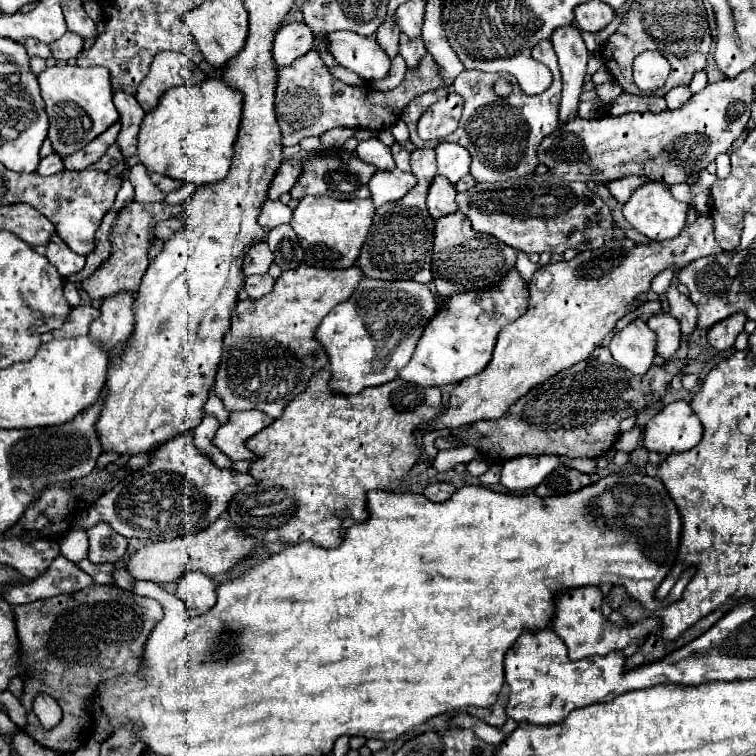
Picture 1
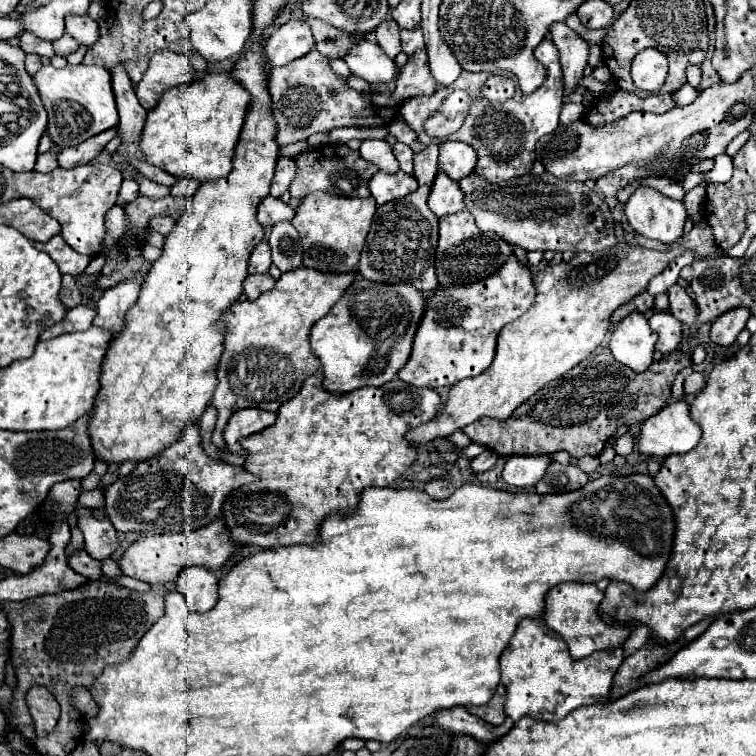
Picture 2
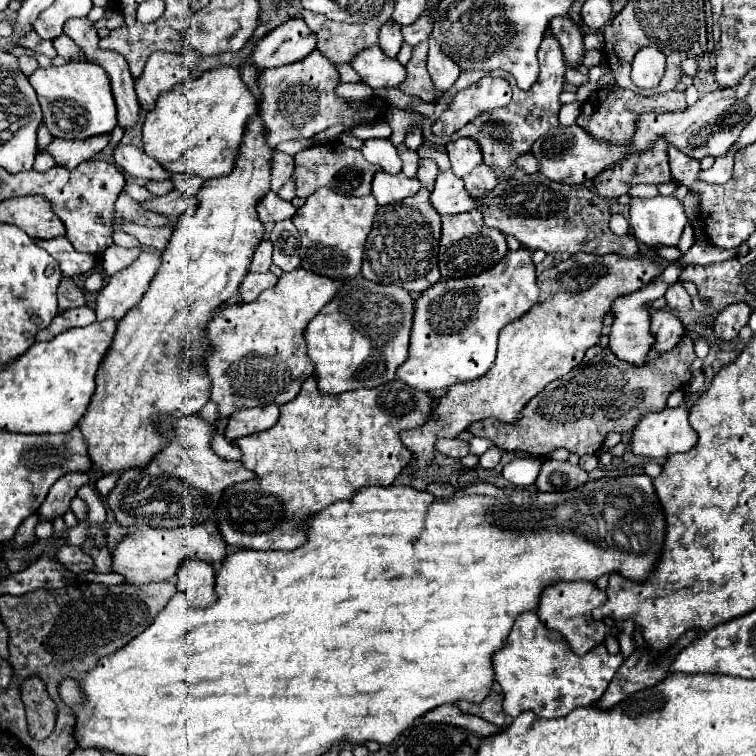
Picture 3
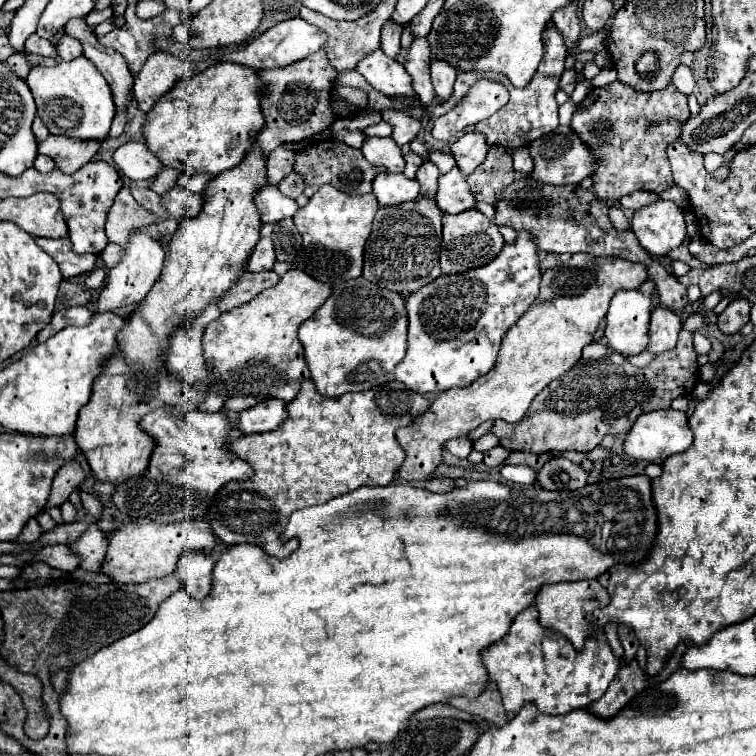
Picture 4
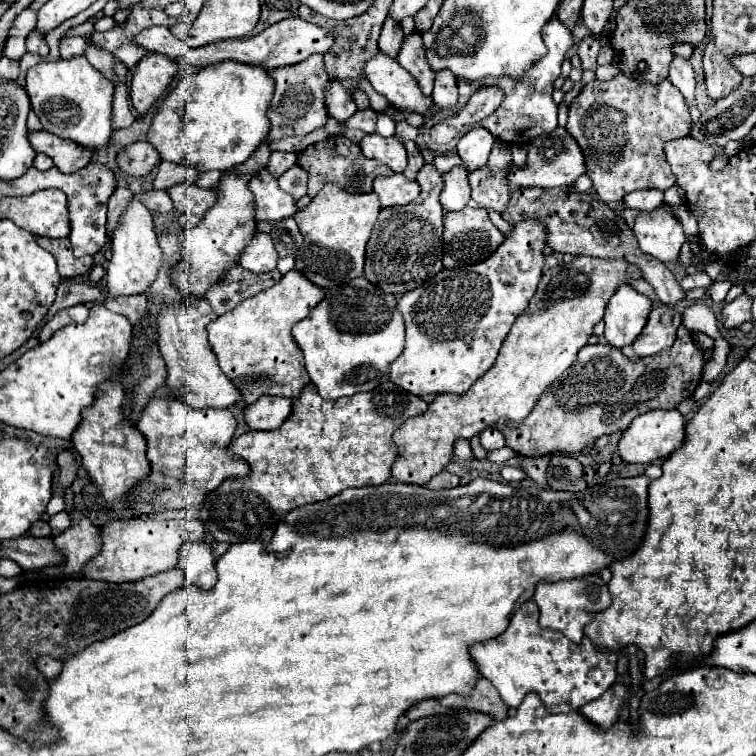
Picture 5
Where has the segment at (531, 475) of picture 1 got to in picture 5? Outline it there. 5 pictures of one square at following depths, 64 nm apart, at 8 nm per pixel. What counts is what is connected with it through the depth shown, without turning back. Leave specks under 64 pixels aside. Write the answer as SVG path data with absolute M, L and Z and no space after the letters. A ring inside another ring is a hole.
M504 466L500 470L500 476L506 480L506 482L518 482L522 478L526 478L526 472L522 468L514 468L514 466Z

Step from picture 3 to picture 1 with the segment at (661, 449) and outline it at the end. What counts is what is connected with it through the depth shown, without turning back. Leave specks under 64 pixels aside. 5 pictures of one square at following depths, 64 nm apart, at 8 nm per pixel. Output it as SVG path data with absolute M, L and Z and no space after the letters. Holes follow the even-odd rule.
M678 400L662 408L644 426L644 448L670 456L694 448L702 440L702 424L690 410L686 400Z

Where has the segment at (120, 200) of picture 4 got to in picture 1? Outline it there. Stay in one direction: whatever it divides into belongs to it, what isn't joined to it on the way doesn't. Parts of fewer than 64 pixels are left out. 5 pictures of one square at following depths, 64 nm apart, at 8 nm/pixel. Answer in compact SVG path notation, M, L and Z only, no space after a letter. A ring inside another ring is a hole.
M170 218L170 220L162 220L156 224L156 238L160 240L168 240L174 232L178 232L182 228L182 220L178 218Z

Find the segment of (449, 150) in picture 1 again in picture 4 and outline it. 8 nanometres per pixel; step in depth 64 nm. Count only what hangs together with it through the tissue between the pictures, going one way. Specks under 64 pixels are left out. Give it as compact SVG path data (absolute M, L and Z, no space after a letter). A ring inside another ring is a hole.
M466 132L450 148L452 156L456 158L456 166L466 174L476 170L488 154L486 136L482 132Z

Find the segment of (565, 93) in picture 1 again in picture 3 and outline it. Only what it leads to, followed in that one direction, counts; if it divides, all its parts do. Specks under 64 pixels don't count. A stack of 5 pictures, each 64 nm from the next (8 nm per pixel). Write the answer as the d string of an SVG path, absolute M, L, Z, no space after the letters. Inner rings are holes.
M556 16L550 22L550 32L558 38L562 50L564 50L564 58L566 64L570 66L578 66L580 58L584 54L584 44L582 44L582 32L578 28L578 24L568 16Z

